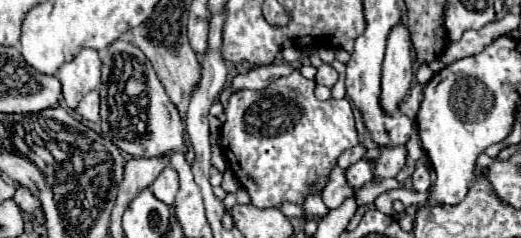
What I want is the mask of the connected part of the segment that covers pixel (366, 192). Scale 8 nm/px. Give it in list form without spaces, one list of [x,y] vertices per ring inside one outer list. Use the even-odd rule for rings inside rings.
[[[383,179],[379,183],[369,183],[367,187],[361,187],[359,193],[357,193],[357,205],[367,205],[367,203],[373,203],[381,193],[387,193],[391,189],[399,189],[401,185],[395,181],[395,179]]]

